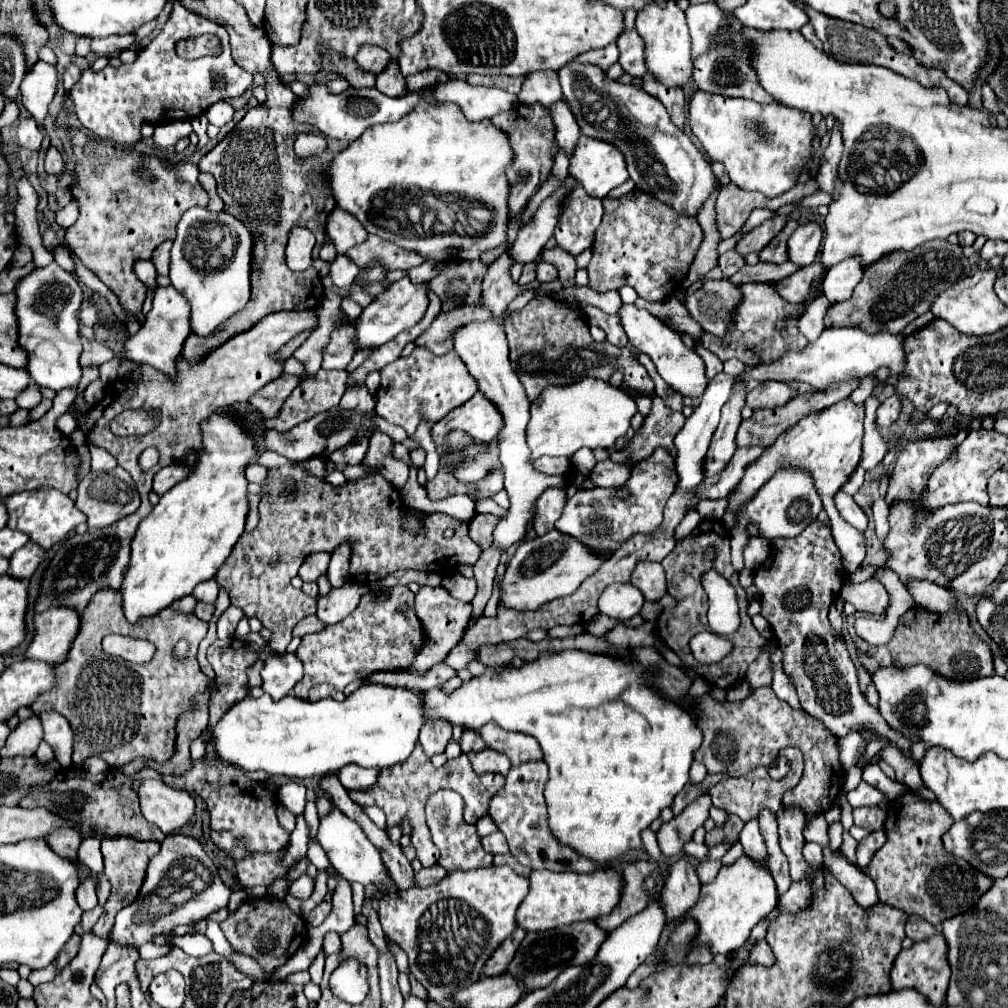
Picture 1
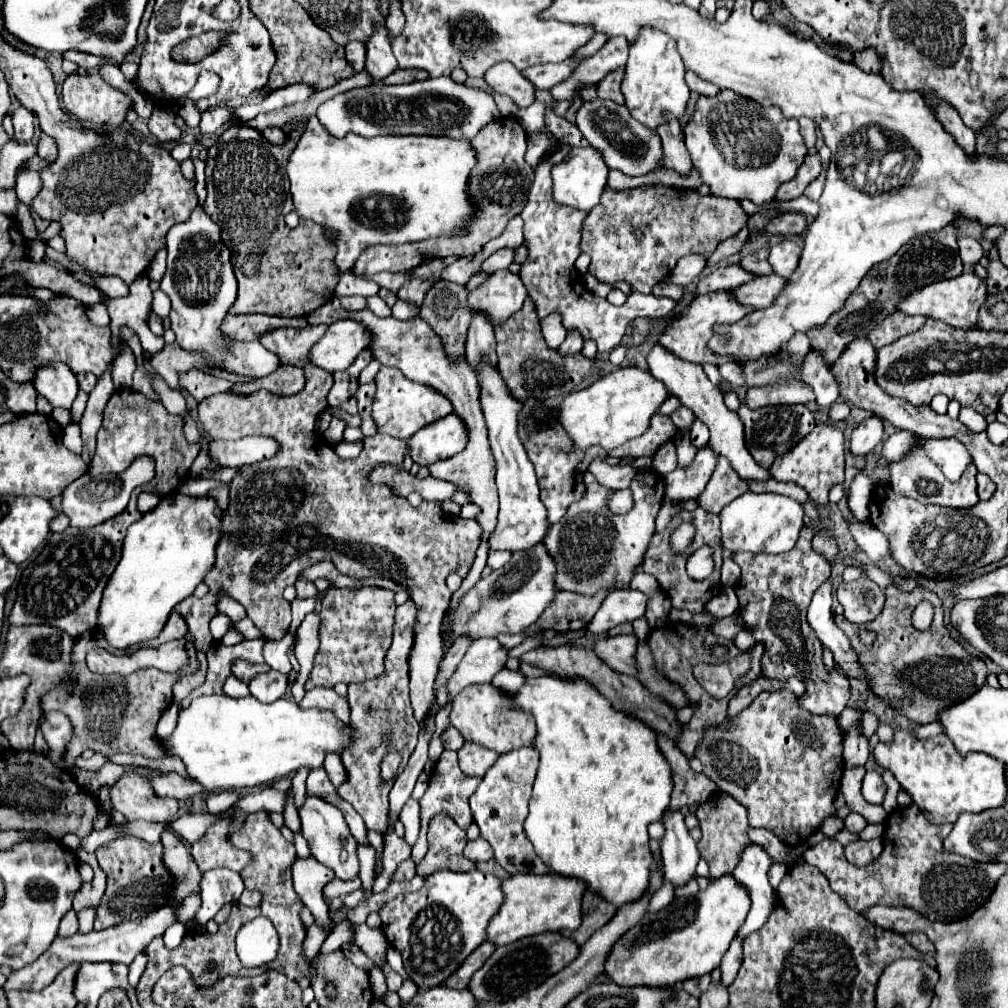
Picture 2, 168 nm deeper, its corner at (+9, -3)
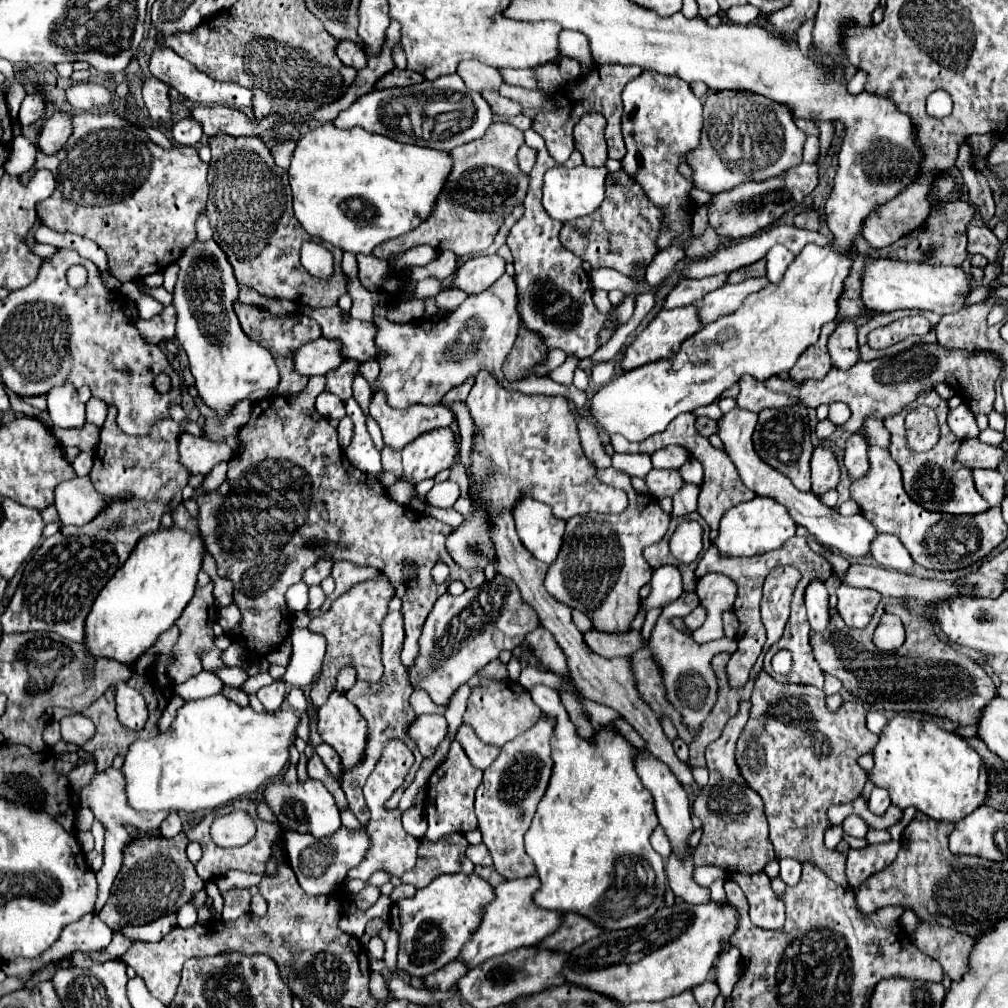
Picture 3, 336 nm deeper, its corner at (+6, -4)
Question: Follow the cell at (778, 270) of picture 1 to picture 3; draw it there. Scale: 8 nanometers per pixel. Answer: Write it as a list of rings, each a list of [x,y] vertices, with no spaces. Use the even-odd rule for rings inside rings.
[[[719,274],[719,276],[709,276],[709,278],[701,278],[701,280],[685,280],[679,282],[665,298],[663,308],[671,310],[671,308],[679,308],[679,306],[689,306],[689,304],[697,304],[701,302],[703,294],[721,288],[727,280],[727,274]]]

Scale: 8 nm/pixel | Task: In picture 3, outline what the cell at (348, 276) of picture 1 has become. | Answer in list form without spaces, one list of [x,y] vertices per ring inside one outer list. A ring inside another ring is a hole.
[[[333,122],[319,124],[297,142],[291,166],[287,170],[295,218],[311,236],[331,242],[341,250],[371,254],[377,244],[415,230],[419,222],[429,216],[429,210],[433,210],[433,202],[445,184],[449,166],[449,156],[441,150],[399,144],[381,134],[369,134],[361,128],[341,130]]]

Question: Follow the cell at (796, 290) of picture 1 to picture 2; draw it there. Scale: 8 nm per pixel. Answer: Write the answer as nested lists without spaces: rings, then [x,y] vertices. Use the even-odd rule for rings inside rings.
[[[776,273],[764,275],[764,277],[758,277],[758,281],[748,281],[746,285],[740,285],[738,289],[734,289],[734,297],[744,305],[762,309],[772,305],[778,299],[778,293],[782,293],[786,283],[788,279],[778,277]]]

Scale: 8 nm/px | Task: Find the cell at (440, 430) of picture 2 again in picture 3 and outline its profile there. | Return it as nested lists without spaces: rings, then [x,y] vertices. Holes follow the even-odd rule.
[[[433,430],[411,442],[403,450],[403,480],[411,484],[419,484],[425,478],[433,478],[437,472],[449,468],[453,464],[453,454],[457,452],[457,444],[445,430]]]

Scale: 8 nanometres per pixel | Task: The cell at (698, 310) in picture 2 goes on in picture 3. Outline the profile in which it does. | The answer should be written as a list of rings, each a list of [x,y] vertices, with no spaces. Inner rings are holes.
[[[687,306],[687,308],[673,308],[673,310],[661,310],[649,324],[645,330],[641,330],[637,334],[637,338],[627,346],[623,360],[621,360],[621,368],[623,370],[633,370],[643,366],[645,362],[655,362],[661,358],[671,358],[683,340],[687,340],[689,336],[693,336],[697,330],[701,328],[701,322],[697,322],[697,306]]]

